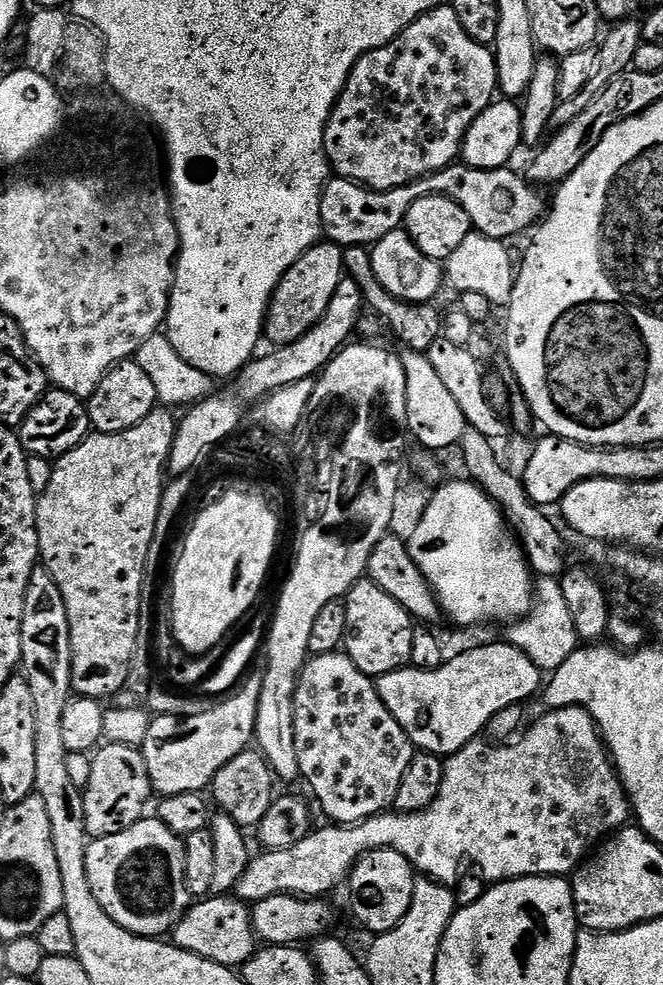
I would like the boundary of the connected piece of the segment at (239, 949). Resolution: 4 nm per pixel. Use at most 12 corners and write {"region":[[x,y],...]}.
{"region":[[193,903],[170,936],[231,969],[258,948],[249,905]]}

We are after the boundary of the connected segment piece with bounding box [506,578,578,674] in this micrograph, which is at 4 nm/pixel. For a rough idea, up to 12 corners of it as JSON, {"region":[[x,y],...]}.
{"region":[[560,581],[535,585],[507,643],[545,673],[578,647]]}

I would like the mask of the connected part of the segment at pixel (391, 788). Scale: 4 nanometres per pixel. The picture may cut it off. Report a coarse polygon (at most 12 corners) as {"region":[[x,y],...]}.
{"region":[[343,650],[294,694],[303,783],[333,824],[389,811],[414,755]]}

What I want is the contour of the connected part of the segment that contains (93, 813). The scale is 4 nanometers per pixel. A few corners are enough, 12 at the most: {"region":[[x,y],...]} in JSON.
{"region":[[139,747],[95,749],[82,789],[92,840],[145,819],[153,799]]}

